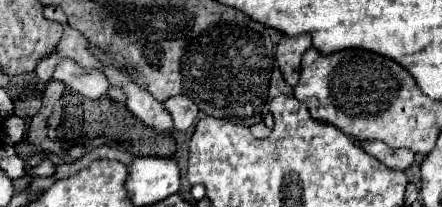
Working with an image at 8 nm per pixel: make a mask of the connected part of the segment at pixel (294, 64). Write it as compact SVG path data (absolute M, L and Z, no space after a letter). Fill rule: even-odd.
M300 34L296 38L290 36L282 36L276 48L276 62L280 66L280 72L284 76L284 80L290 86L296 86L298 78L300 78L300 60L302 54L312 46L312 38L310 34Z

